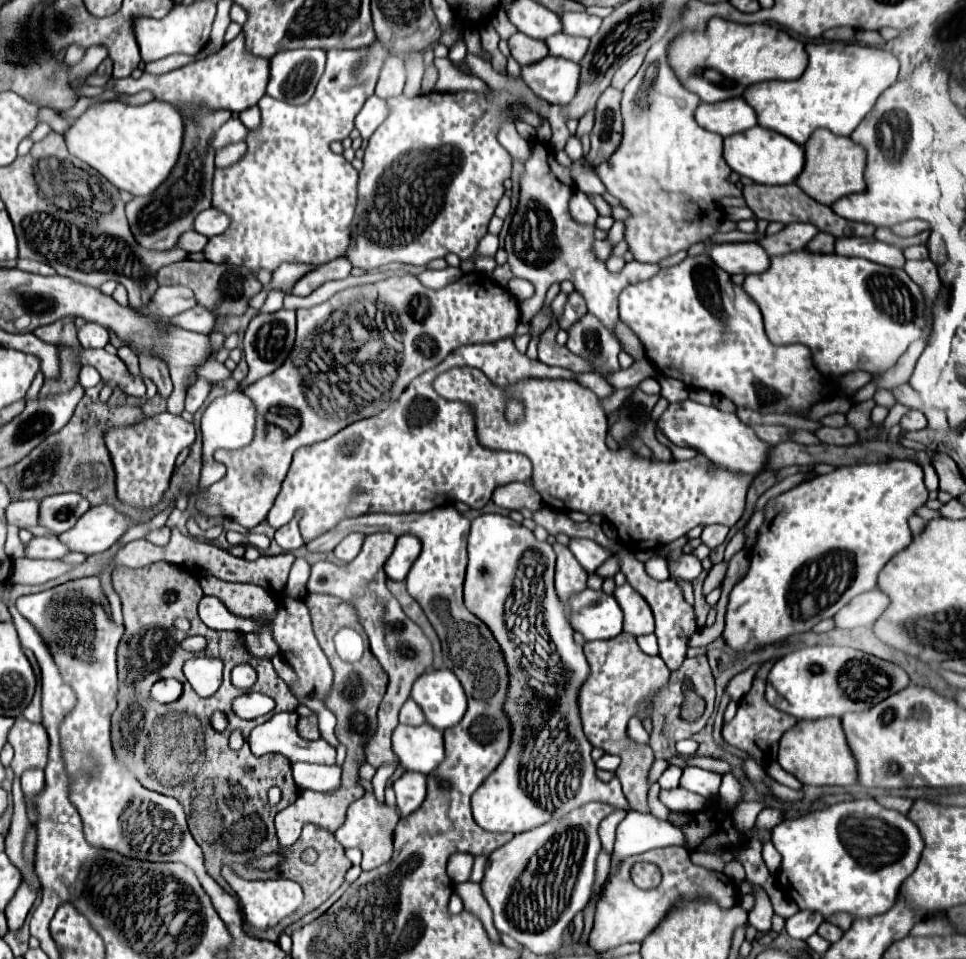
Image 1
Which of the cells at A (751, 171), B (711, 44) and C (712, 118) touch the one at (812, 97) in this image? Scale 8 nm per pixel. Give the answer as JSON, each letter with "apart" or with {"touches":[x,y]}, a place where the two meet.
{"A":{"touches":[780,134]},"B":{"touches":[775,79]},"C":{"touches":[751,107]}}

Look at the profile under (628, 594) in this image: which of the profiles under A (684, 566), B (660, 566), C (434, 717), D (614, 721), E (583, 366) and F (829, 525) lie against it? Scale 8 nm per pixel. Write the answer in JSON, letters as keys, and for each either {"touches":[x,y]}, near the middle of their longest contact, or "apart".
{"A":"apart","B":"apart","C":"apart","D":{"touches":[630,633]},"E":"apart","F":"apart"}

